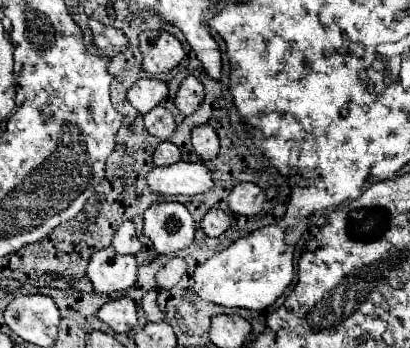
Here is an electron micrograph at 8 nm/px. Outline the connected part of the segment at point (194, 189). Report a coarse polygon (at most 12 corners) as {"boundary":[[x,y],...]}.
{"boundary":[[203,163],[151,167],[157,195],[199,195],[213,187]]}

